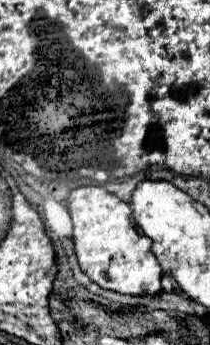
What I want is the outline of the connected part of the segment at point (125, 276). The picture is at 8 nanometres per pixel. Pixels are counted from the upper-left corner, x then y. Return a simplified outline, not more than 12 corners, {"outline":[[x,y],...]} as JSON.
{"outline":[[79,185],[65,205],[81,271],[127,295],[161,291],[129,203]]}

